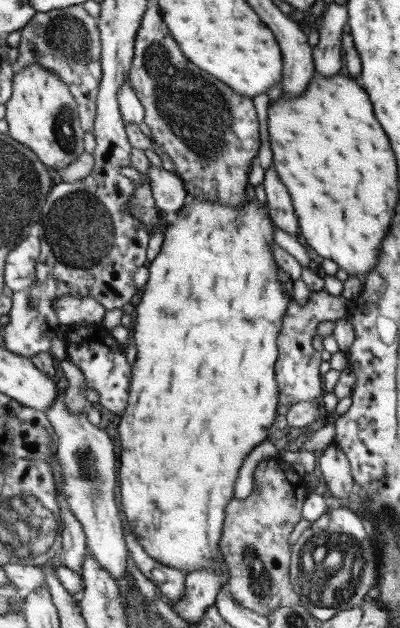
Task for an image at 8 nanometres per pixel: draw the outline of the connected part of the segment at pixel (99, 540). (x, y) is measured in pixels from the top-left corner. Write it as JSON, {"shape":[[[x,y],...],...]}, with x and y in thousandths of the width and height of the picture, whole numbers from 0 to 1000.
{"shape":[[[163,619],[140,642],[123,648],[115,661],[140,685],[143,729],[158,750],[153,785],[163,788],[173,809],[188,825],[205,833],[218,854],[218,873],[255,904],[280,914],[293,928],[308,932],[320,911],[320,887],[328,889],[325,873],[315,868],[308,823],[303,822],[290,775],[295,774],[295,740],[285,705],[265,685],[230,677],[215,664],[215,654],[178,658],[165,645]]]}

